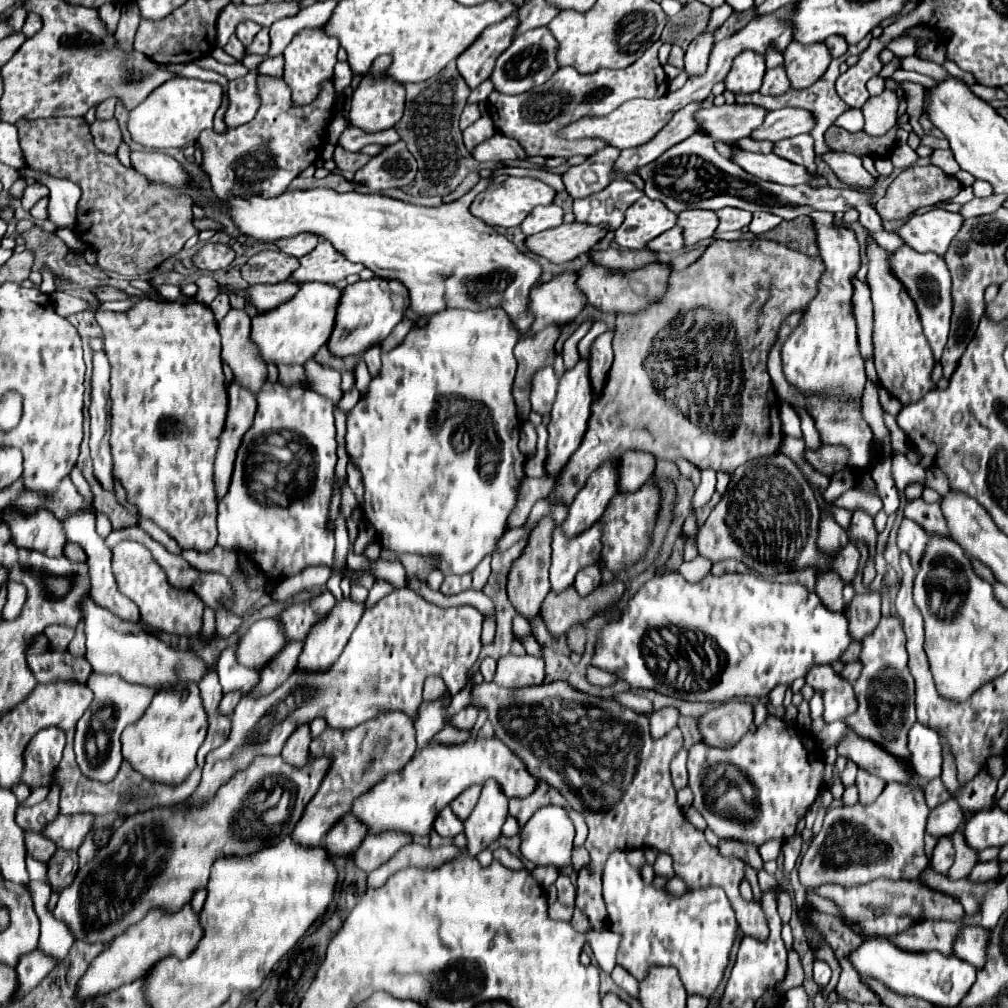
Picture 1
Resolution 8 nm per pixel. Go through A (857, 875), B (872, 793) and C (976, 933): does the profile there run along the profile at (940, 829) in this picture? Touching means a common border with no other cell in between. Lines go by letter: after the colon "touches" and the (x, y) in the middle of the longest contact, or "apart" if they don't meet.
A: touches (926, 821)
B: apart
C: apart

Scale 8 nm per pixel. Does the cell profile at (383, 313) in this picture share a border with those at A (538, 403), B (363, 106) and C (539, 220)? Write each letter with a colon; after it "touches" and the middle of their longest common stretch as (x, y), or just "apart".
A: apart
B: apart
C: apart

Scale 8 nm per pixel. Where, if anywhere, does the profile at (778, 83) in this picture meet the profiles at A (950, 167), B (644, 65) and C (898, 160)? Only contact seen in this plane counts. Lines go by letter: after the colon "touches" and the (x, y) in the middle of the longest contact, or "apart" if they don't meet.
A: apart
B: apart
C: apart

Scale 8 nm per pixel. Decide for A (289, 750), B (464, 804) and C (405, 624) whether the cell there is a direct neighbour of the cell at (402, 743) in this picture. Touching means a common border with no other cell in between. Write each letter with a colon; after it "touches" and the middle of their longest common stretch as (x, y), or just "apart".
A: touches (309, 747)
B: apart
C: touches (398, 711)

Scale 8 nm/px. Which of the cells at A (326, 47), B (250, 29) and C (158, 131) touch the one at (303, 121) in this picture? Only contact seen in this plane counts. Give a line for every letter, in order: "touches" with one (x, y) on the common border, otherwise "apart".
A: touches (306, 104)
B: apart
C: touches (203, 131)

